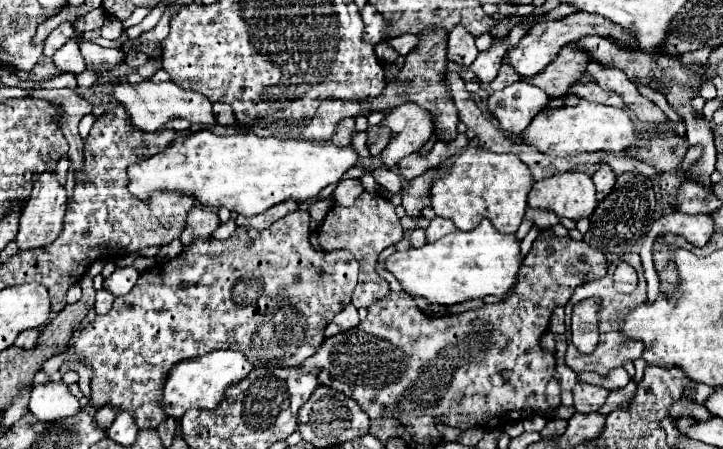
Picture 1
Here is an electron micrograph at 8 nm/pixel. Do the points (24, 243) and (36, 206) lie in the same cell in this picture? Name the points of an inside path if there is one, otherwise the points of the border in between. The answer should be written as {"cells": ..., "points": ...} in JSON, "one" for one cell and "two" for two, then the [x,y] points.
{"cells":"one","points":[[33,225]]}

